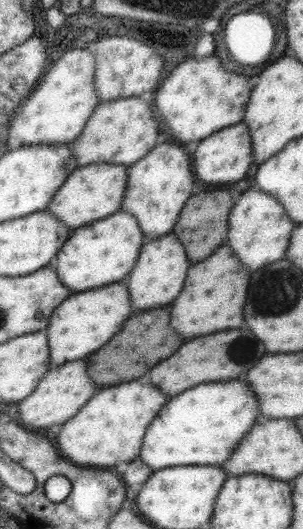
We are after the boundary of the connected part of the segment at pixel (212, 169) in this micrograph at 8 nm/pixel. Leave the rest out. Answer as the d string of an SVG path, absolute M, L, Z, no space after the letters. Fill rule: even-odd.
M244 121L211 134L206 140L202 140L198 144L198 148L193 153L194 172L200 180L207 184L238 182L246 176L246 172L250 168L254 168L252 136L248 124L245 124Z

